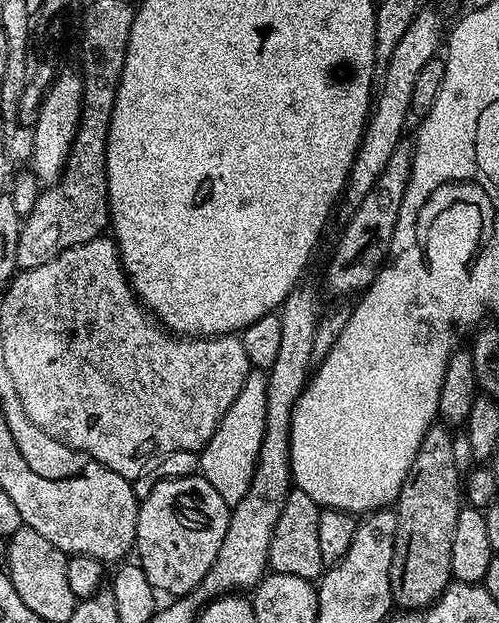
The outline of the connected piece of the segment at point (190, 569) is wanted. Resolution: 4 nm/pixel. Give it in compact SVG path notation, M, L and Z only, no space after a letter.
M204 476L172 478L155 484L151 496L140 499L135 543L136 561L153 589L168 596L190 594L215 564L215 556L219 556L230 513L230 503L211 488Z

